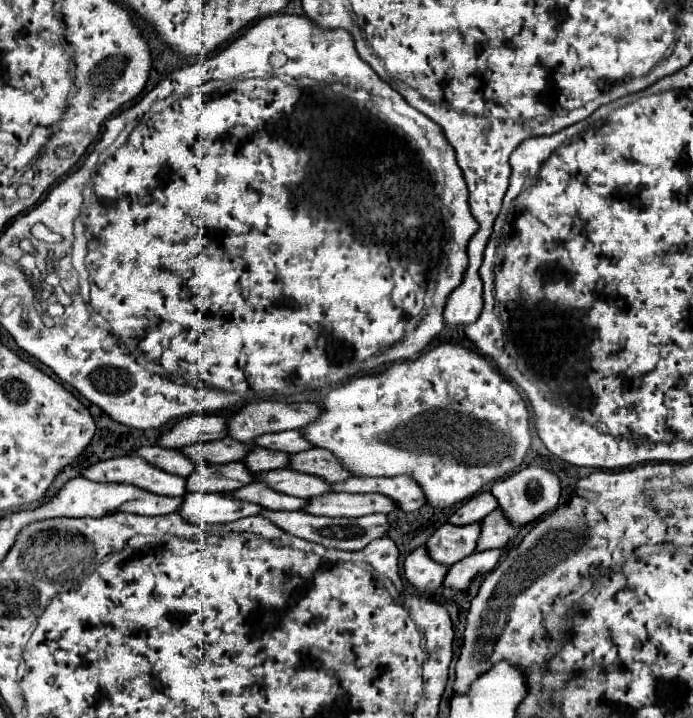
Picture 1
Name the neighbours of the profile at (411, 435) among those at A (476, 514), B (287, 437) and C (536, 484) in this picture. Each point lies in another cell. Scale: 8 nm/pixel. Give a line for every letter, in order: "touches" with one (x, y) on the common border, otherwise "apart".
A: touches (473, 496)
B: touches (307, 438)
C: touches (505, 476)

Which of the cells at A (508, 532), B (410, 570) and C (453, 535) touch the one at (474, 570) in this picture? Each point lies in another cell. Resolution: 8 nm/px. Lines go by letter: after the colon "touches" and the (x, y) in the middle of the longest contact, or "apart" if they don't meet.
A: touches (491, 549)
B: touches (445, 575)
C: touches (462, 559)

